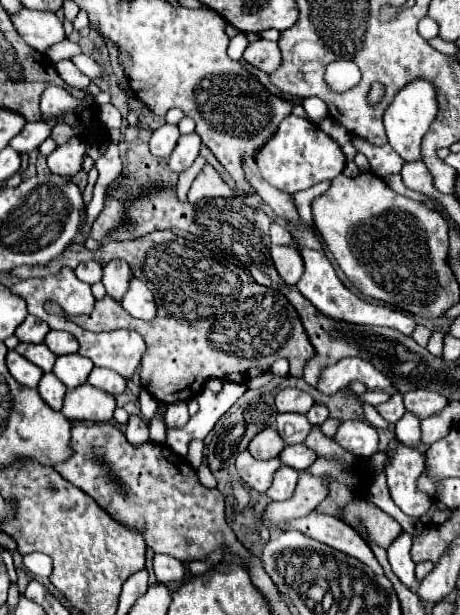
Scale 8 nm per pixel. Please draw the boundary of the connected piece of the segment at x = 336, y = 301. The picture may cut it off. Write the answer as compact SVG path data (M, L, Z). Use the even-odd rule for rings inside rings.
M300 249L300 255L304 259L304 275L300 277L300 281L296 283L298 291L326 317L334 319L334 321L344 321L350 325L382 325L382 327L392 327L396 331L400 331L402 335L412 335L416 321L408 315L402 315L400 311L394 311L382 303L370 303L366 299L360 299L358 295L354 295L350 289L346 289L342 285L342 281L336 277L336 271L332 267L332 263L328 261L328 257L320 251L312 251L312 249Z

